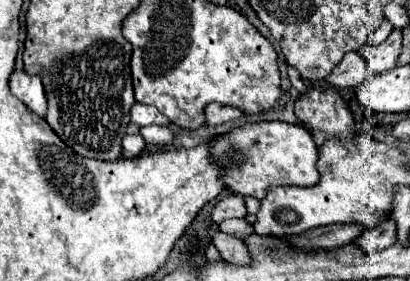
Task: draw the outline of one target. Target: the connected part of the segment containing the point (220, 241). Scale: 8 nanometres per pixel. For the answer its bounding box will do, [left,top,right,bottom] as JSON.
[211,231,247,265]

